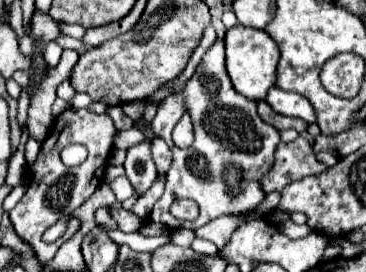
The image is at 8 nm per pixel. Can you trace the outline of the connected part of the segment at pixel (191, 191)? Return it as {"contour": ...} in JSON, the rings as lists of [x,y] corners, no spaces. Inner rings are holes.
{"contour":[[[216,40],[210,52],[206,52],[194,76],[188,80],[184,92],[180,96],[166,96],[160,102],[158,112],[152,120],[152,128],[156,136],[166,140],[174,158],[166,174],[166,190],[154,204],[150,222],[160,222],[168,228],[198,228],[218,216],[248,216],[256,212],[260,202],[266,198],[266,192],[262,192],[262,176],[266,176],[266,172],[270,172],[270,168],[274,166],[274,152],[281,139],[278,132],[258,116],[256,102],[250,102],[234,90],[224,68],[222,40]],[[184,110],[190,112],[194,124],[196,140],[192,144],[192,150],[180,150],[172,142],[172,130],[182,118]],[[228,166],[242,172],[242,188],[238,194],[230,194],[224,182],[224,172]],[[180,198],[190,198],[200,206],[198,220],[176,220],[170,214],[172,202]]]}

